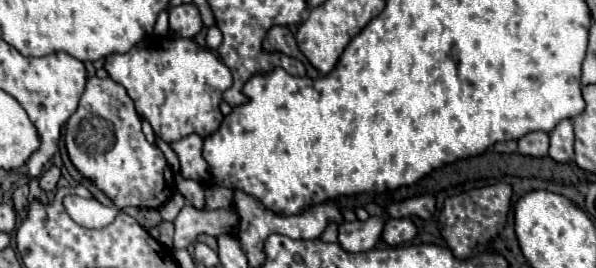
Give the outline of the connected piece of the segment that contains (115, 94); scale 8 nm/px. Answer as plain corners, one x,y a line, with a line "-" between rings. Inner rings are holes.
91,77
87,81
79,107
65,129
65,147
71,163
111,199
113,207
159,209
175,193
173,173
163,151
145,139
133,99
113,79
-
131,139
137,141
137,147
131,145

